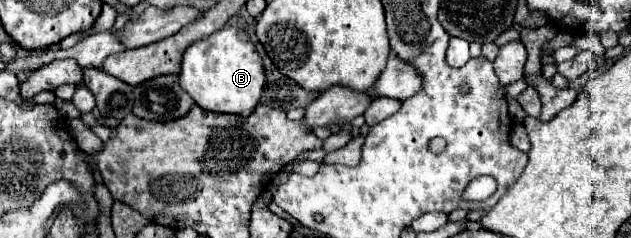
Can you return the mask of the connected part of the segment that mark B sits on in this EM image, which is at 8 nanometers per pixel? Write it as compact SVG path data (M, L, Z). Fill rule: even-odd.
M224 26L212 36L196 40L196 44L186 48L178 78L180 86L194 98L194 102L202 110L240 116L252 114L266 82L262 58L256 52L256 46L250 42L248 34L236 26Z

